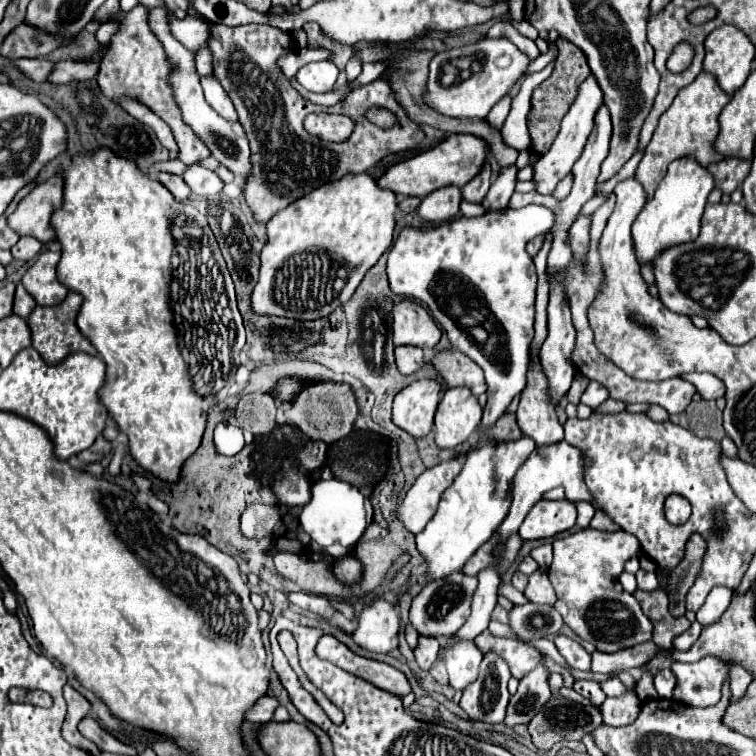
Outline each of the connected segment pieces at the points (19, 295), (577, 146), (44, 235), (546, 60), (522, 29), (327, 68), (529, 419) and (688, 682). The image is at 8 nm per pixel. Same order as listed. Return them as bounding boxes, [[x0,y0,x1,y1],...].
[[13,284,35,320],[535,74,603,194],[7,176,61,242],[525,44,558,76],[509,19,539,40],[297,62,339,92],[517,360,563,448],[673,656,737,708]]

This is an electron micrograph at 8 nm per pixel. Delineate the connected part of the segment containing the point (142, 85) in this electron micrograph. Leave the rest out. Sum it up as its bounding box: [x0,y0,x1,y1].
[97,4,209,164]

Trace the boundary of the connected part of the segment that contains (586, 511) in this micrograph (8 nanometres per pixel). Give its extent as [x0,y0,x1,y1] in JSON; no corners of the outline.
[575,502,595,528]

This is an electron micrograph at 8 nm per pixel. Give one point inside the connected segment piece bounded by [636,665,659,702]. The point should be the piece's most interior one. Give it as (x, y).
(645, 689)

